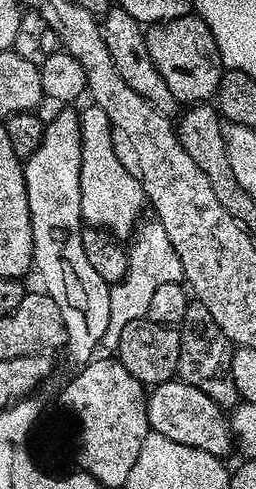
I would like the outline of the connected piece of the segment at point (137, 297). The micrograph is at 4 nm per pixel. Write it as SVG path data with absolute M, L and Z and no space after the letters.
M157 221L151 222L150 231L154 234L154 255L131 254L125 277L111 286L108 329L104 329L101 345L103 352L117 352L120 345L120 332L124 330L124 325L128 325L128 321L147 318L146 310L158 285L183 282L180 257L176 257L176 249L172 249L172 241L168 241L168 233L164 233L164 229Z

